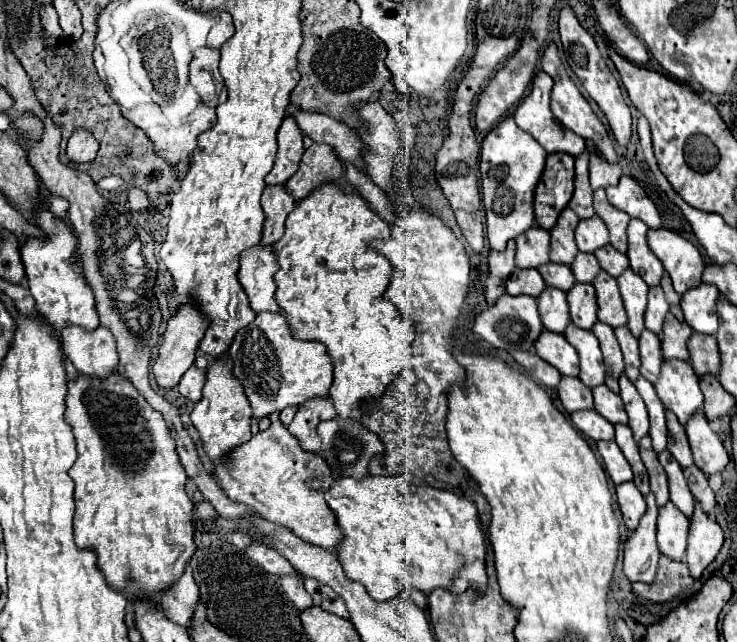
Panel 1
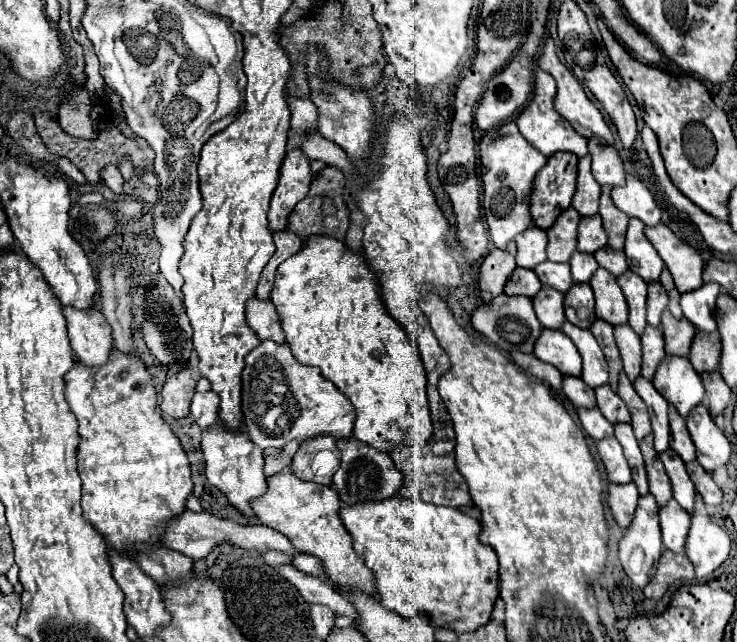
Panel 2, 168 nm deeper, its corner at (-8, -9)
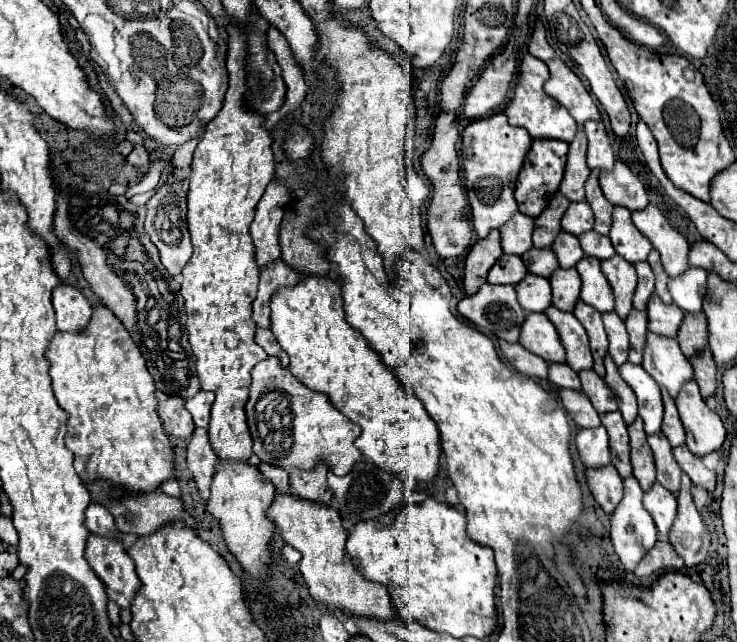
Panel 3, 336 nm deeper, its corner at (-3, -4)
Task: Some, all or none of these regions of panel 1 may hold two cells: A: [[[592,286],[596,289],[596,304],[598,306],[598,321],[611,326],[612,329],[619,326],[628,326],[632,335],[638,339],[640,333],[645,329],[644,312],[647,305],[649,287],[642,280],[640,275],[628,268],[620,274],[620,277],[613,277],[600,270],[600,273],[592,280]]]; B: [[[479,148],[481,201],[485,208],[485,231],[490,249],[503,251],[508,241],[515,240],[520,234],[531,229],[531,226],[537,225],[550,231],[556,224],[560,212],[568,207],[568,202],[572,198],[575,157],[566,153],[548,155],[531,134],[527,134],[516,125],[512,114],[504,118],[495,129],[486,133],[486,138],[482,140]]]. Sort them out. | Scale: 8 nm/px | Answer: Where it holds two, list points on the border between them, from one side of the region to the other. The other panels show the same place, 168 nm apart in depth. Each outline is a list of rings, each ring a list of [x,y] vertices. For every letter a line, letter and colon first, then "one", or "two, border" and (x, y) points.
A: two, border (616, 277), (619, 296), (627, 318), (627, 325)
B: two, border (549, 155), (545, 159), (542, 172), (533, 190), (532, 208), (535, 224)

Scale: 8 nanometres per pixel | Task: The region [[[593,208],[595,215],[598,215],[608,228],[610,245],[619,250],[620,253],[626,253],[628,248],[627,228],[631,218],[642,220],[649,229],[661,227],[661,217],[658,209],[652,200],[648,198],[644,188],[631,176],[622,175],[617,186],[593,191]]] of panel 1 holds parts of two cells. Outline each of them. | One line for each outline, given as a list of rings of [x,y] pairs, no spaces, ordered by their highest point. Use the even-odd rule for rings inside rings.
[[[622,175],[617,186],[610,186],[605,191],[610,204],[621,212],[626,212],[631,218],[642,220],[649,229],[661,227],[658,209],[648,198],[644,188],[631,176]]]
[[[605,189],[593,191],[593,208],[595,215],[598,215],[608,228],[610,245],[620,253],[626,253],[627,228],[631,216],[610,204]]]

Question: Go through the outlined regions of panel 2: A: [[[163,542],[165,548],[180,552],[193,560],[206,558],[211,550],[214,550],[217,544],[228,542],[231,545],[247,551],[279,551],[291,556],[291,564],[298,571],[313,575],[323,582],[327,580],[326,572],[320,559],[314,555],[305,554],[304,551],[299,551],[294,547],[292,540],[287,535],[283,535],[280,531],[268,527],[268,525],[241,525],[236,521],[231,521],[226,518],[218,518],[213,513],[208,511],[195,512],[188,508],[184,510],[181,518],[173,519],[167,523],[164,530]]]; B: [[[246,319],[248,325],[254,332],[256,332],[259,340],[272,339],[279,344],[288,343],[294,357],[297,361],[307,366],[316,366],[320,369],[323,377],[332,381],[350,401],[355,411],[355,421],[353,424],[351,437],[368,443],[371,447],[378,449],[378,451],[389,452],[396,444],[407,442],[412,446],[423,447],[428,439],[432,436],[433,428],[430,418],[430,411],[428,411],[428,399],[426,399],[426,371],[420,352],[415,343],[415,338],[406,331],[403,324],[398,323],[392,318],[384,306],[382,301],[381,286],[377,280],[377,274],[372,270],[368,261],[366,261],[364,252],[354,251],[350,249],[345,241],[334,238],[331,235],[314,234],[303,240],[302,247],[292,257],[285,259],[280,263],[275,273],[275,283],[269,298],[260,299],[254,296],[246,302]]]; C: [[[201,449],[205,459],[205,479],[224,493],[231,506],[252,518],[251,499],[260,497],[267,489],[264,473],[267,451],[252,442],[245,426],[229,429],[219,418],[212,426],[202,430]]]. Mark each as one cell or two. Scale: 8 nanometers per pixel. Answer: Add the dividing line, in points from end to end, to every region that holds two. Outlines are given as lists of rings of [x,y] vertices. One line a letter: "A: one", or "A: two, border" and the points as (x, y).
A: one
B: two, border (269, 297), (277, 310), (285, 334), (285, 341)
C: one

